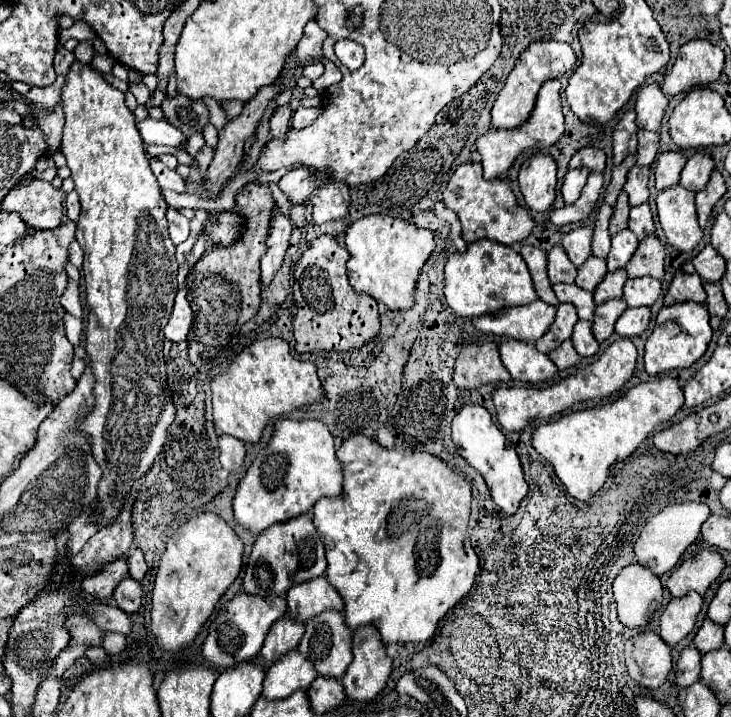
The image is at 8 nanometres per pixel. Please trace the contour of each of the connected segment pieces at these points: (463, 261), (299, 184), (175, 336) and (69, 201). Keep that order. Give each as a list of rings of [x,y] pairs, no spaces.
[[[481,239],[465,253],[453,253],[445,265],[445,299],[459,317],[481,317],[505,307],[517,307],[537,301],[533,281],[521,253],[497,241]]]
[[[299,167],[283,175],[277,185],[287,195],[289,201],[303,203],[317,189],[317,185],[323,183],[323,179],[325,177],[321,173],[313,173],[309,171],[309,167]]]
[[[181,287],[177,297],[175,297],[175,305],[173,305],[173,311],[171,311],[171,319],[169,323],[165,325],[165,337],[173,343],[181,343],[185,341],[189,329],[191,329],[191,321],[193,321],[193,311],[191,311],[191,305],[187,301],[187,289]]]
[[[71,191],[71,193],[67,193],[67,197],[65,197],[65,215],[67,215],[67,219],[77,221],[77,219],[79,219],[79,213],[81,213],[79,195],[77,195],[75,191]]]

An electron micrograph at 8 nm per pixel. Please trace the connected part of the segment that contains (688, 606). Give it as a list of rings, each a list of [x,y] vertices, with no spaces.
[[[687,593],[681,599],[671,599],[661,615],[661,623],[659,623],[661,639],[667,645],[675,647],[687,633],[693,631],[701,605],[703,601],[697,593]]]

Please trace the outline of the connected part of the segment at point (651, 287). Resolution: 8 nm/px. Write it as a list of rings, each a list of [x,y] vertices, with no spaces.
[[[641,277],[641,279],[629,279],[625,283],[625,301],[629,307],[651,307],[657,297],[661,295],[661,281],[653,277]]]

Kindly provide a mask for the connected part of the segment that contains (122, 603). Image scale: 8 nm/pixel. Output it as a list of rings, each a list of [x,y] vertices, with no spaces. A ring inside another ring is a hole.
[[[127,577],[117,585],[117,589],[113,593],[113,599],[117,601],[117,607],[121,611],[125,611],[127,615],[133,615],[141,605],[141,595],[143,595],[141,585],[135,579]]]

